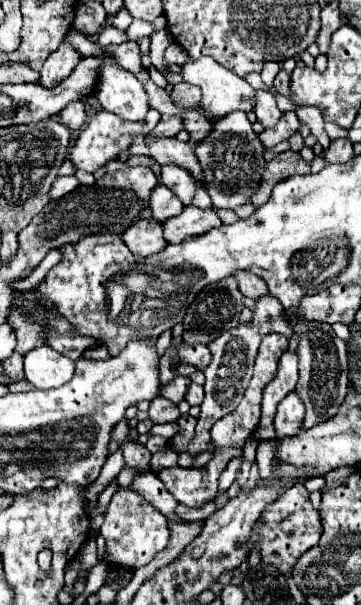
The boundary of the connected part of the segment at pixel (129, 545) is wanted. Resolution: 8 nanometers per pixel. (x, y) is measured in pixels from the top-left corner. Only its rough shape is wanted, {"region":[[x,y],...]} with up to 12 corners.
{"region":[[129,488],[99,534],[109,564],[141,568],[169,542],[167,518]]}

